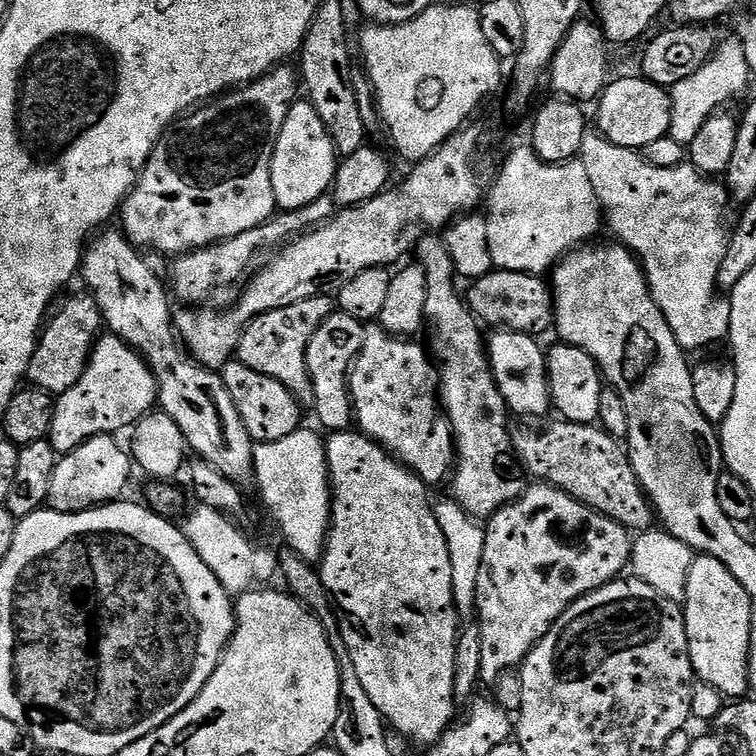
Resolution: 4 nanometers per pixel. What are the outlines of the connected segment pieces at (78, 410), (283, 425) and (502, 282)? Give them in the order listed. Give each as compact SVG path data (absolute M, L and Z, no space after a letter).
M104 334L92 347L92 355L88 357L88 365L82 378L78 378L78 382L74 382L70 390L59 393L55 401L56 409L54 418L50 422L47 440L54 446L57 454L72 452L95 436L112 436L122 431L123 428L131 429L149 415L158 404L156 375L149 370L147 362L136 349L124 340L119 340L117 336Z
M235 358L224 365L222 375L226 390L230 390L230 398L234 400L234 406L238 408L238 414L253 441L281 440L294 434L296 429L301 427L301 401L297 400L290 390L286 390L282 382L266 378L266 374L258 374L258 370L250 370L250 366Z
M493 270L482 277L471 281L472 289L466 292L466 303L472 309L472 315L477 321L485 325L493 324L496 330L507 330L509 332L525 332L528 336L543 337L543 332L553 327L556 319L556 302L552 298L552 290L547 279L531 272L501 272Z

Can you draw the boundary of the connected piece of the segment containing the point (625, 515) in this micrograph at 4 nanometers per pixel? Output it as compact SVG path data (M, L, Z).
M563 418L549 419L544 429L531 428L531 423L520 422L520 425L511 429L512 447L516 449L516 455L520 463L524 465L525 473L529 477L545 484L553 484L555 488L561 488L566 494L570 494L578 502L590 506L595 512L601 512L606 518L618 522L629 533L639 534L649 531L654 524L652 504L648 501L648 495L638 482L638 474L634 474L634 466L630 462L625 445L615 440L609 432L596 424L575 424Z

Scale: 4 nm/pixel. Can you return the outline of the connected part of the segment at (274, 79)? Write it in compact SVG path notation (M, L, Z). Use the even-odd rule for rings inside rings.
M281 66L273 68L263 78L255 80L253 84L241 84L240 87L231 89L199 105L195 110L181 115L176 123L165 132L163 138L156 143L146 166L136 179L135 186L120 206L118 221L120 220L121 225L119 224L119 227L129 242L136 245L137 249L151 250L164 258L179 258L188 252L209 248L211 244L216 244L219 240L238 238L238 234L246 234L246 230L254 230L277 215L274 182L270 182L270 162L274 158L274 146L278 142L278 134L282 134L282 122L286 122L286 114L291 110L293 104L297 103L296 88L298 92L297 73L293 69L291 72L288 66Z

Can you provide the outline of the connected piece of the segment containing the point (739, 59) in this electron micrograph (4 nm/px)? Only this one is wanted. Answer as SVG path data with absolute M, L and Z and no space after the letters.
M721 39L717 43L715 52L690 78L678 82L670 89L672 97L672 121L668 135L675 138L679 144L685 146L694 142L698 130L708 119L721 111L731 100L736 100L748 88L748 63L746 50L740 45L739 39Z

